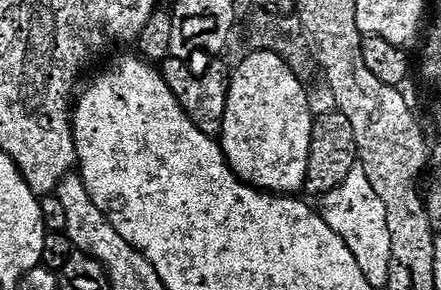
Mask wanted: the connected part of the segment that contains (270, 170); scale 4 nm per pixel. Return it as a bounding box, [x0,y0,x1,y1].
[218,51,314,195]

